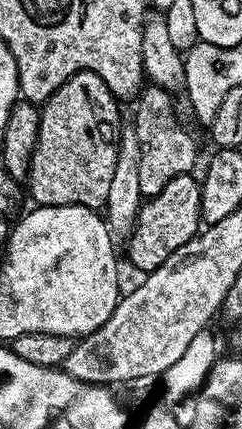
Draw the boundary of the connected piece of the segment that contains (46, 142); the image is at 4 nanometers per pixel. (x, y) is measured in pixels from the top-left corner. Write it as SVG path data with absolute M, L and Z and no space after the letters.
M74 73L40 107L40 124L32 160L28 162L26 191L42 207L82 205L104 207L114 177L116 145L122 130L120 107L98 73Z

